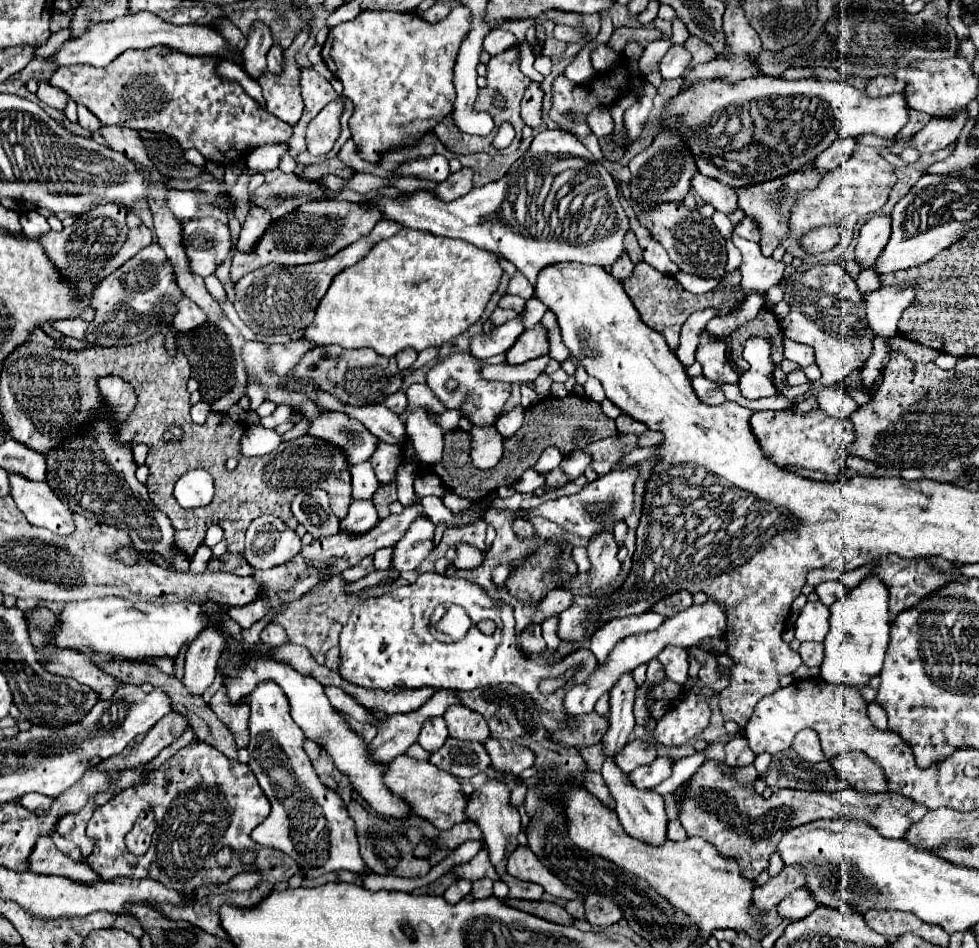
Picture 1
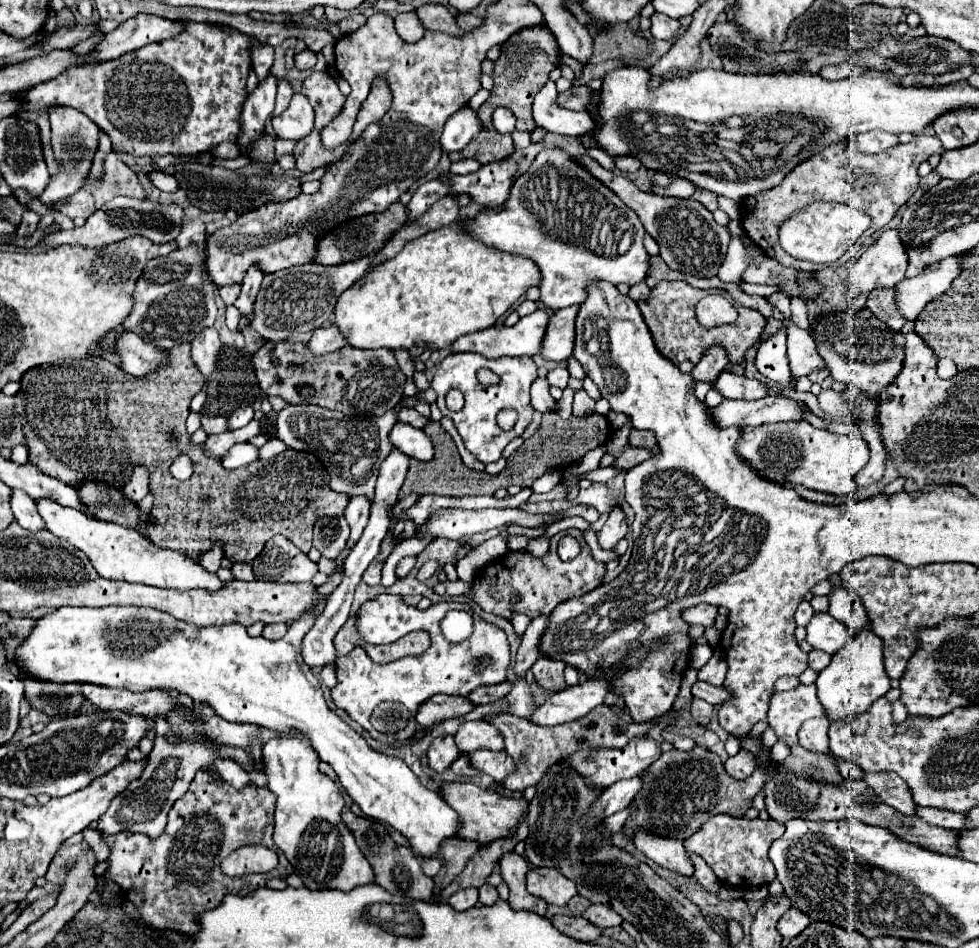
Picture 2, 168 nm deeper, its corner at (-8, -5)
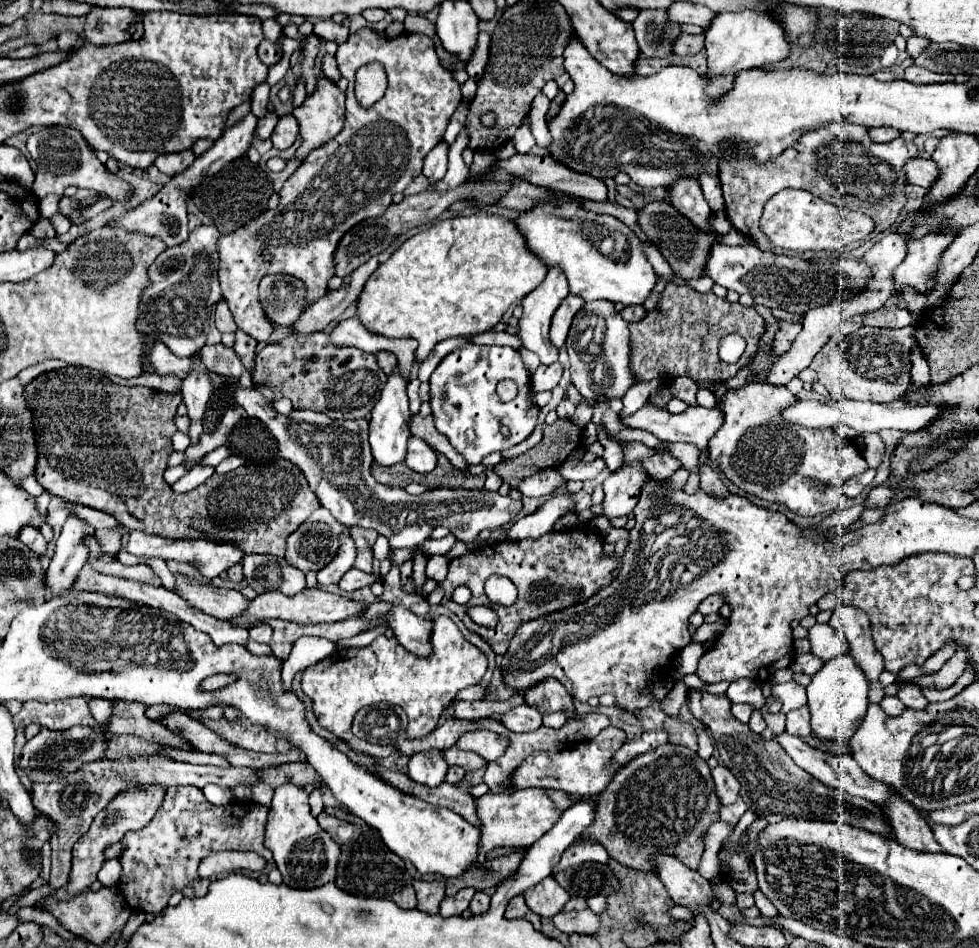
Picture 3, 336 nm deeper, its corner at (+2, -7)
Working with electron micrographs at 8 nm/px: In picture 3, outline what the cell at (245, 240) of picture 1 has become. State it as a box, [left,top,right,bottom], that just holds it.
[235,329,257,369]

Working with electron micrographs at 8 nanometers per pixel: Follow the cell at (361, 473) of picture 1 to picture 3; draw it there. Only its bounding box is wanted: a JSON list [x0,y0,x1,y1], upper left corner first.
[317,529,355,587]

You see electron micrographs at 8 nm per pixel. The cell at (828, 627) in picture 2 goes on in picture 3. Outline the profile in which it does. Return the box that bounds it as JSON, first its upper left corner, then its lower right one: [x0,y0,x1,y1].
[807,623,849,661]

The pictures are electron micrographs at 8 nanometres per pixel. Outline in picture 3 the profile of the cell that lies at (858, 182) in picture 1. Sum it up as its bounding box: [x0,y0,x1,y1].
[719,123,919,249]

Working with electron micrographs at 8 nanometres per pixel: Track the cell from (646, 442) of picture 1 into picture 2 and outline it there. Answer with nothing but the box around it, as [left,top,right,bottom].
[615,445,653,469]

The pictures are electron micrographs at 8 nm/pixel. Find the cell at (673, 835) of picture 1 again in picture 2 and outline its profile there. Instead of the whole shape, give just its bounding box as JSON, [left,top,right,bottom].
[689,855,721,893]

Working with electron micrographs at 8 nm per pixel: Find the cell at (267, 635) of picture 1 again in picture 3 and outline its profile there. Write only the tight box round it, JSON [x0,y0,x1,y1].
[249,623,271,643]

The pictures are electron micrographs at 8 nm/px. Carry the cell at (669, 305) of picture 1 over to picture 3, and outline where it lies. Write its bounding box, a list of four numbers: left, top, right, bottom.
[629,283,765,383]

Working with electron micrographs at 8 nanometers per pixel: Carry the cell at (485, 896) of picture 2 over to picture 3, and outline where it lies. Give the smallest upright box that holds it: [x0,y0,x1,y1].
[469,891,489,915]

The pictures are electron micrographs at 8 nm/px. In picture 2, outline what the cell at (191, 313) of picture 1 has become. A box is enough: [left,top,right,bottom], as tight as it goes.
[191,327,221,377]

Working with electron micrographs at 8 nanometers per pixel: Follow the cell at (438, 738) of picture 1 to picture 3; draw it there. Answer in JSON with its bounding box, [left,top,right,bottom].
[407,751,449,787]

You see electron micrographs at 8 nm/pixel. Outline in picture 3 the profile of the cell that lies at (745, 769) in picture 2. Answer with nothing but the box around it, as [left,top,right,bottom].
[711,765,739,805]

